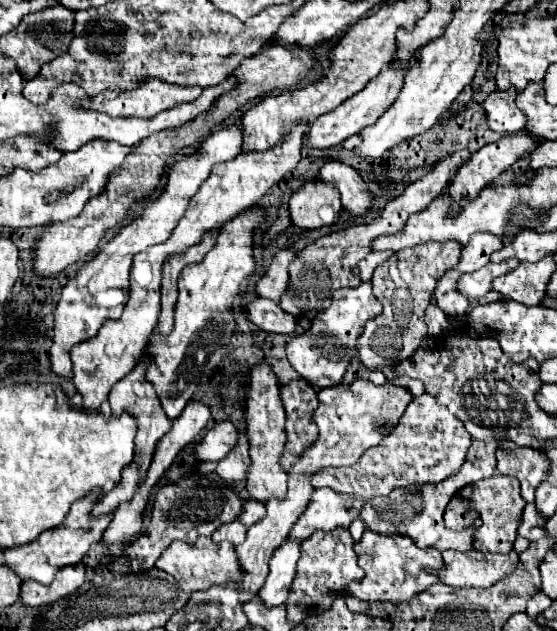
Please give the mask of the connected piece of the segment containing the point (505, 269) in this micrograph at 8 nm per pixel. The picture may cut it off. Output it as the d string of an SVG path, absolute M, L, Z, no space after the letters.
M504 260L498 264L486 264L484 268L480 268L478 272L466 274L458 280L458 290L468 296L468 298L482 298L484 294L488 294L492 288L492 280L498 276L508 274L510 270L514 270L518 266L518 260Z

